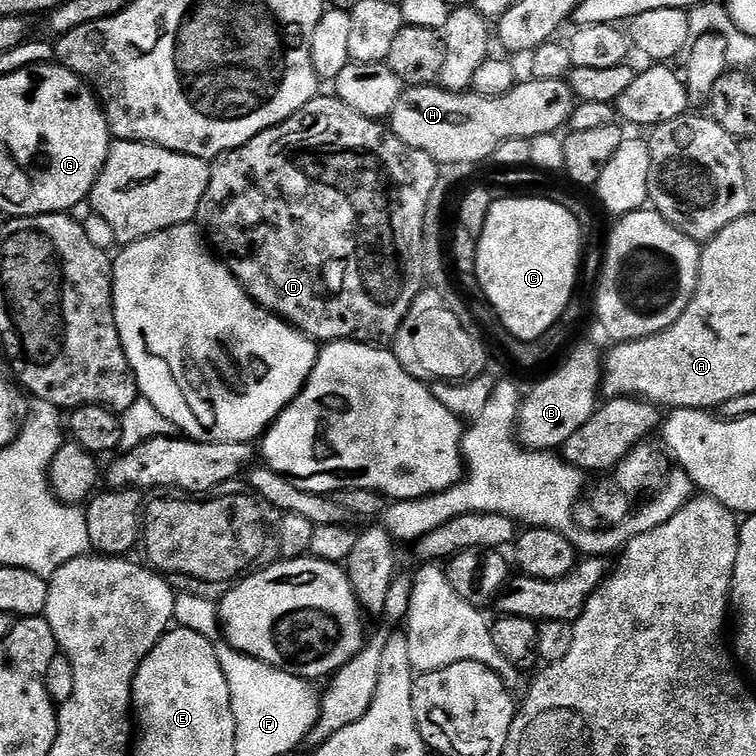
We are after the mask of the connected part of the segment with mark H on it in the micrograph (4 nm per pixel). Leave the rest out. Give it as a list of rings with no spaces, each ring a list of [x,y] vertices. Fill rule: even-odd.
[[[531,78],[526,82],[517,83],[506,94],[486,98],[478,96],[475,92],[448,92],[439,86],[425,86],[422,88],[408,88],[401,91],[398,102],[392,110],[390,123],[392,132],[405,144],[405,149],[417,148],[433,156],[437,164],[480,164],[491,161],[494,150],[502,146],[507,140],[533,140],[547,132],[559,133],[563,129],[576,109],[577,99],[568,88],[564,80],[551,80],[542,82]]]

